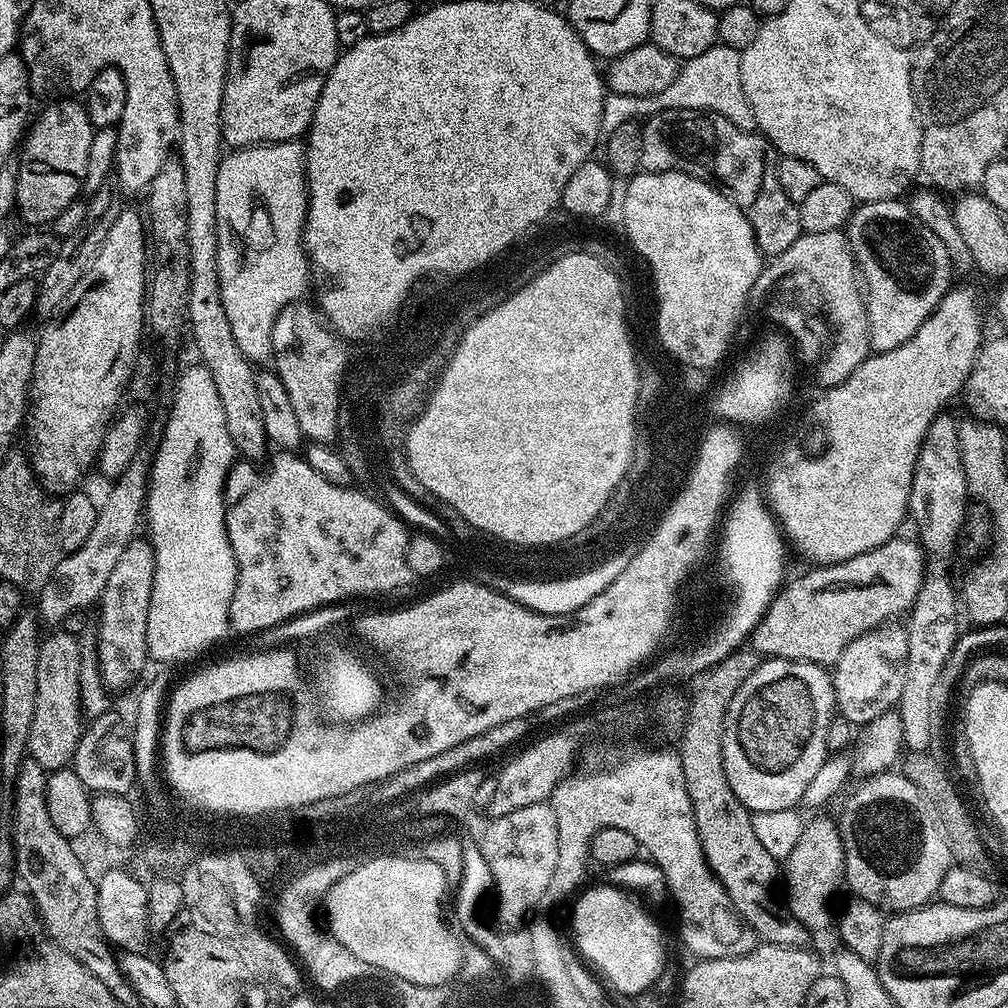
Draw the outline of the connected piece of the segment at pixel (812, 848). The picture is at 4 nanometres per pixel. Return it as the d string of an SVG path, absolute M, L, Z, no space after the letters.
M820 816L817 820L809 819L804 825L802 834L798 834L798 843L790 850L788 859L782 864L782 884L788 891L786 907L802 926L813 933L820 932L828 923L833 923L832 895L836 887L842 884L844 874L844 843L840 837L837 821L828 816Z

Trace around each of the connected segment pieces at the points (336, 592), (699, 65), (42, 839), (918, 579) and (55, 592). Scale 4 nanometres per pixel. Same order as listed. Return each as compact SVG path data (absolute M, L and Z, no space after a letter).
M292 450L277 451L277 456L271 457L272 469L269 472L260 472L257 476L248 476L252 472L251 463L237 462L228 472L226 487L224 489L224 521L226 522L226 534L230 538L230 546L236 555L236 585L234 586L234 598L230 602L230 614L228 623L231 631L235 632L264 632L284 624L294 616L303 616L305 612L312 612L315 608L336 606L347 596L376 596L379 592L392 592L395 588L403 586L407 580L413 579L410 566L406 562L406 546L410 535L410 528L388 506L379 504L372 496L359 492L359 487L347 484L335 484L330 478L324 478L310 466L303 455Z
M719 42L713 44L710 50L683 61L678 78L674 78L674 82L670 82L662 94L651 97L650 104L656 110L685 108L716 112L722 118L734 122L738 130L757 131L754 110L750 110L750 102L746 102L746 94L742 90L740 52Z
M25 758L20 763L20 769L16 771L12 784L12 855L14 857L14 872L21 880L23 887L30 893L33 904L36 905L39 916L38 920L44 923L43 931L47 939L53 940L70 958L78 958L110 994L114 994L117 1005L136 1004L136 992L128 985L128 979L120 972L120 962L117 953L114 951L108 939L104 936L102 926L98 922L98 898L96 897L96 880L86 870L82 870L81 863L78 862L74 851L71 849L69 837L64 836L50 822L50 810L46 810L46 782L48 772L41 764L34 762L30 758Z
M900 539L887 540L874 550L866 550L854 558L837 564L809 567L807 569L809 572L805 576L800 576L797 580L789 579L773 598L764 617L752 632L750 637L752 651L760 653L764 658L804 660L832 666L842 654L842 650L846 650L846 646L854 642L854 638L869 632L871 628L878 628L882 624L903 617L918 598L918 590L924 581L926 553L915 539Z
M151 451L137 452L135 458L126 466L126 470L122 470L120 475L112 480L110 498L107 499L106 506L96 510L94 530L90 530L86 542L82 542L78 550L61 555L60 561L54 566L54 574L50 574L50 578L38 592L40 596L38 616L45 625L63 625L67 616L81 610L88 610L92 603L93 607L99 601L106 589L106 582L109 581L114 566L117 565L118 558L141 531L139 528L142 528L142 521L146 516L153 459Z

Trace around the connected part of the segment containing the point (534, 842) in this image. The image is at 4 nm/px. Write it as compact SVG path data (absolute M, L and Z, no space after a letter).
M551 803L522 806L505 816L487 821L488 829L478 840L482 857L490 866L496 894L496 912L508 928L516 928L524 915L548 896L554 862L558 862L558 822Z

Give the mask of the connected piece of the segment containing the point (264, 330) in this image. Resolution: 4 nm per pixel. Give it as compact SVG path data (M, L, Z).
M283 140L280 144L255 144L253 148L238 148L229 151L218 166L218 182L216 183L216 229L218 230L218 278L222 290L222 306L226 308L226 319L230 322L230 330L234 330L234 342L242 351L272 352L272 335L274 322L278 314L287 304L295 304L308 288L310 281L310 265L308 253L304 246L304 220L308 216L308 173L304 171L305 145L300 140Z

